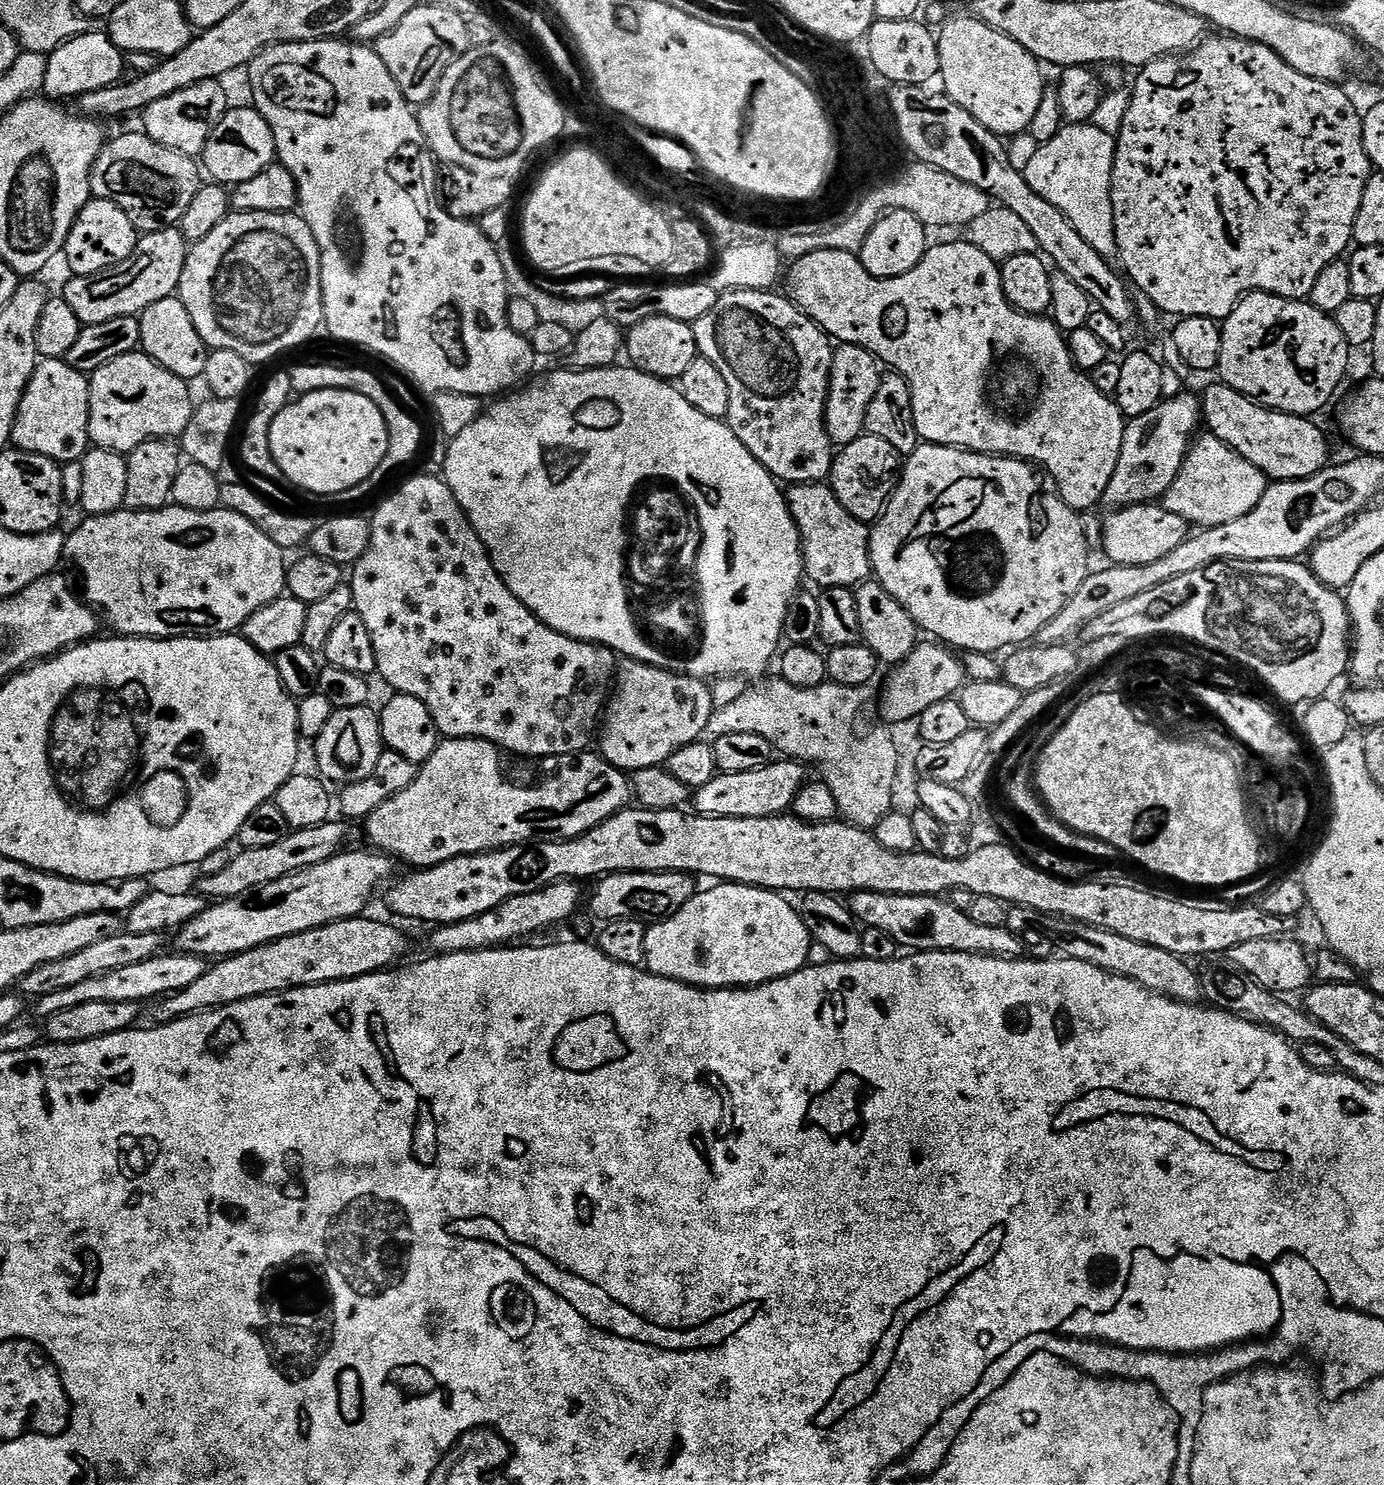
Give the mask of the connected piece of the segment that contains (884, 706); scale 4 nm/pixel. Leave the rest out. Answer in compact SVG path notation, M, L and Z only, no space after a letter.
M917 643L903 664L897 664L889 671L892 673L889 674L888 681L884 684L884 693L880 696L880 708L889 720L889 725L915 721L923 712L930 710L934 702L953 699L966 683L964 664L959 660L961 657L943 643L928 643L932 644Z

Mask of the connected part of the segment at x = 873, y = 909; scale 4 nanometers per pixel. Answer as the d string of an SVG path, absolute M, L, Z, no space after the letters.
M853 892L850 896L852 915L864 928L886 930L901 949L917 952L961 952L979 956L1016 958L1025 951L1024 941L1018 939L1007 926L982 926L974 922L969 911L963 912L944 896L918 894L882 894L881 892Z

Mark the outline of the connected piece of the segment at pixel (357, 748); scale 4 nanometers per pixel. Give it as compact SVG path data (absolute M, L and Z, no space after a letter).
M368 706L337 708L333 711L330 722L326 722L326 730L322 730L314 742L316 764L320 767L318 772L325 781L343 786L362 782L362 778L370 778L376 772L378 758L386 749L380 733L380 717L370 709Z

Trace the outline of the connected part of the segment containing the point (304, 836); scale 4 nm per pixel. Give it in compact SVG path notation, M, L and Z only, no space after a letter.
M330 818L325 824L306 826L292 831L282 842L274 846L258 846L237 851L232 857L230 866L225 866L218 874L210 874L197 879L195 891L203 896L205 901L219 902L245 896L247 892L258 890L270 882L278 882L278 878L286 878L295 872L306 870L310 866L318 866L332 856L339 856L345 851L348 840L349 825L343 819Z

